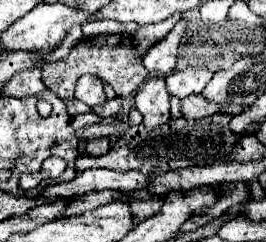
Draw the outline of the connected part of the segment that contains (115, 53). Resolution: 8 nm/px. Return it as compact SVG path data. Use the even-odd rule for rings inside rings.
M116 34L116 36L108 36L108 40L100 38L92 44L80 42L78 46L74 46L74 52L68 58L44 66L44 82L68 82L68 96L72 96L78 76L90 72L90 74L106 80L116 90L118 96L132 94L134 90L138 90L142 86L142 82L148 76L148 70L142 66L142 58L138 56L138 50L132 44L122 44L122 42L132 42L132 38ZM50 66L58 66L58 76L56 76L54 68L50 68Z

